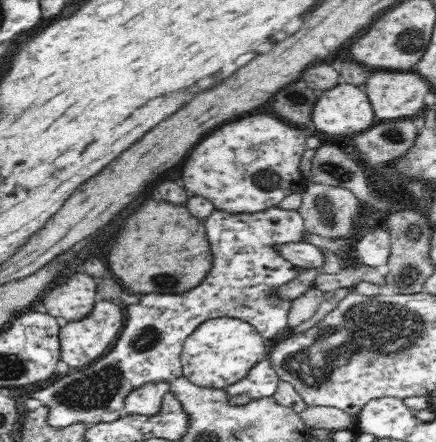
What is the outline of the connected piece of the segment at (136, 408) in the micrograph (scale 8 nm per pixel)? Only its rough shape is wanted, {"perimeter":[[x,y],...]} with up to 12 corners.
{"perimeter":[[169,382],[136,387],[124,414],[160,414]]}

